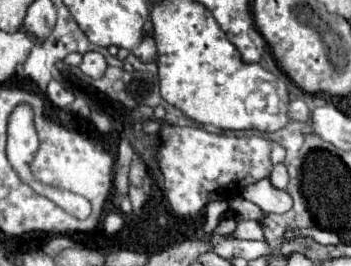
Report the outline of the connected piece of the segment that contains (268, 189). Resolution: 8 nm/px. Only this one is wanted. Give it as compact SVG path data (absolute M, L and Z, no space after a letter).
M261 179L249 185L243 191L243 197L255 203L263 213L285 213L293 207L293 199L289 197L289 193L273 189L273 185L269 185L269 179Z

